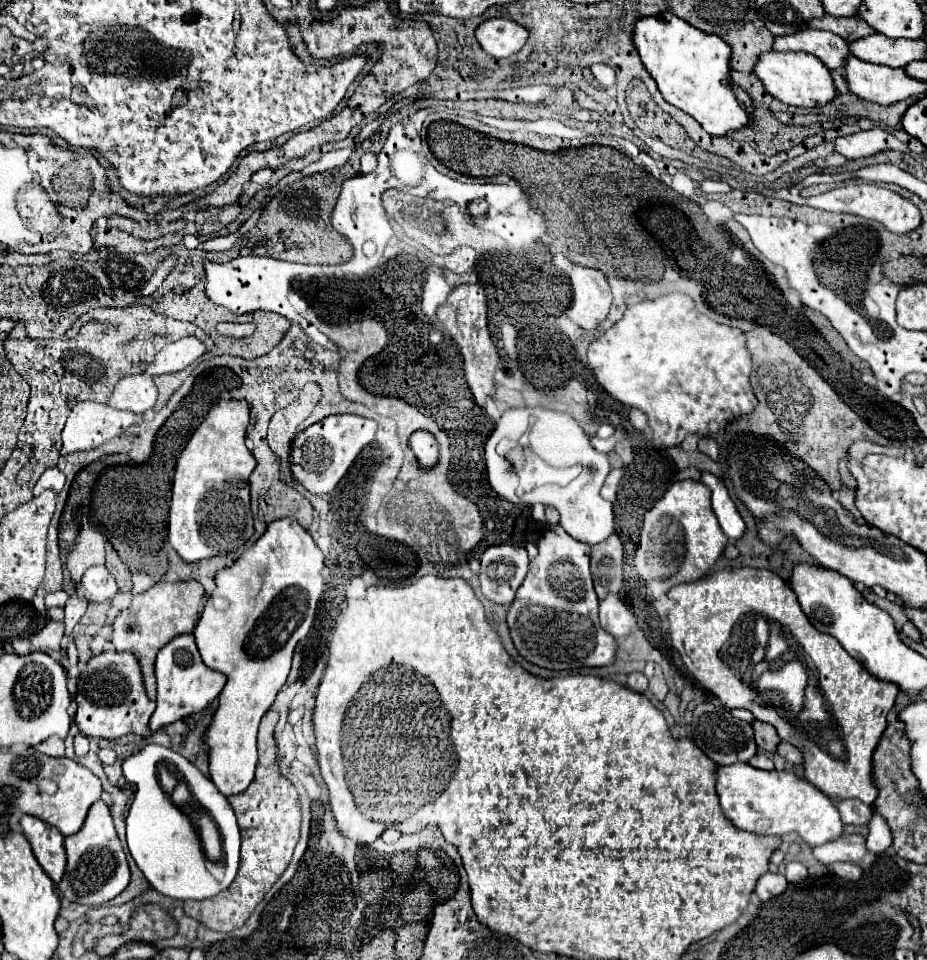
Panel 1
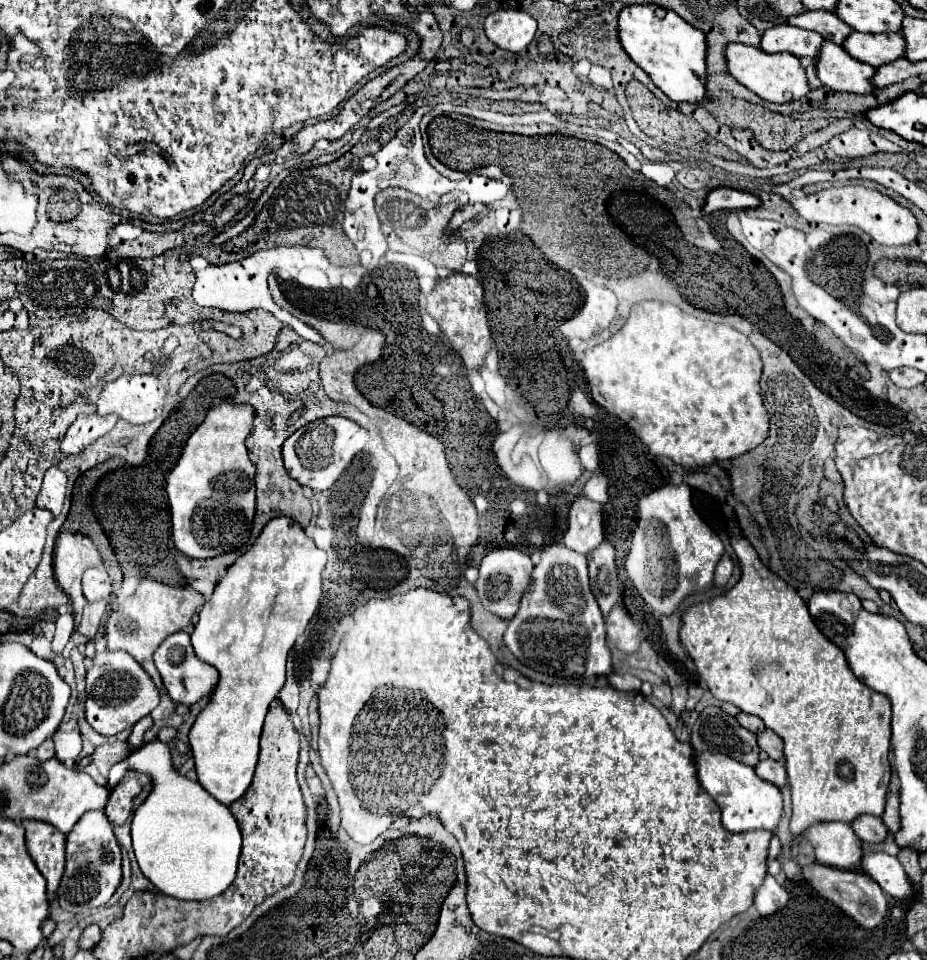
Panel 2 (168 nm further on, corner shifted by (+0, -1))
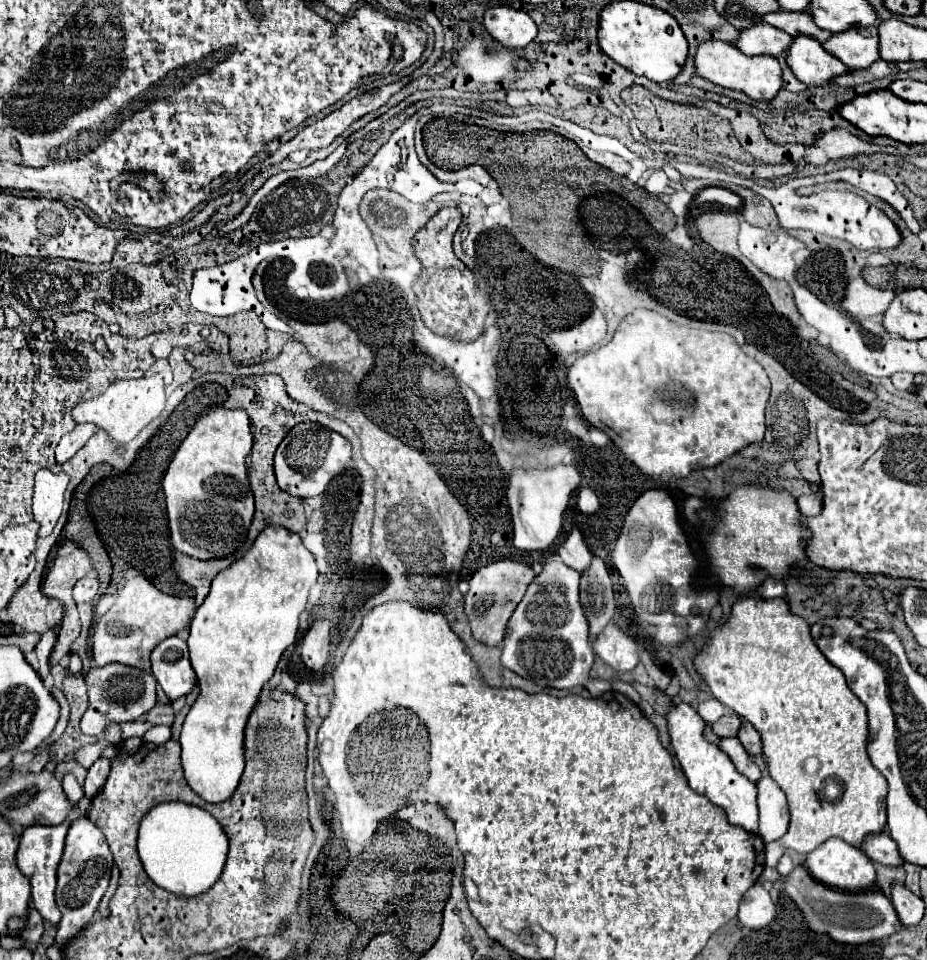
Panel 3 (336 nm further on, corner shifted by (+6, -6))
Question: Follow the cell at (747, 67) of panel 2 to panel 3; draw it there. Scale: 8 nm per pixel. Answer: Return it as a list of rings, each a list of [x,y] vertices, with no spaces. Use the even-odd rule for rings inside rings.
[[[707,40],[699,44],[695,54],[695,74],[723,88],[741,90],[755,100],[775,98],[783,84],[779,62],[773,56],[747,56],[747,54],[741,54],[733,44],[715,42],[715,40]]]

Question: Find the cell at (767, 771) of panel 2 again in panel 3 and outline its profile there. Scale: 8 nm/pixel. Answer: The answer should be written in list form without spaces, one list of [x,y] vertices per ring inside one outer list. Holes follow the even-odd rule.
[[[763,776],[757,784],[759,796],[759,836],[765,842],[779,840],[789,828],[789,806],[785,792],[771,780],[771,776]]]

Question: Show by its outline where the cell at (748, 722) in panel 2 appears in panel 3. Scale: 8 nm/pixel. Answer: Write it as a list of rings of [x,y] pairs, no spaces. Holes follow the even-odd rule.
[[[729,714],[729,716],[723,716],[721,720],[713,722],[711,728],[719,738],[731,738],[739,730],[739,724],[741,724],[741,718],[737,718],[735,714]]]

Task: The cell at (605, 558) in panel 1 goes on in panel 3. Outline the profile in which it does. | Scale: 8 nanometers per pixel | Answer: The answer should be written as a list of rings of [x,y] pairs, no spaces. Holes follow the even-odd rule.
[[[593,560],[587,572],[583,572],[579,600],[589,622],[589,632],[595,638],[611,622],[615,612],[611,576],[603,560]]]

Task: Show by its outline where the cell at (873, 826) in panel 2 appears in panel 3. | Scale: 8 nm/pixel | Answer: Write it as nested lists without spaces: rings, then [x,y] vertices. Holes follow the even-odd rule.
[[[881,832],[879,836],[871,836],[871,840],[867,840],[867,844],[863,844],[861,848],[873,862],[885,864],[885,866],[903,866],[905,860],[901,858],[897,844],[891,840],[891,836],[887,832]]]

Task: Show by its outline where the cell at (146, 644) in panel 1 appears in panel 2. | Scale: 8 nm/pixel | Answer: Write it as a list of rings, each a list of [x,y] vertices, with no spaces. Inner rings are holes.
[[[143,579],[133,595],[129,595],[107,619],[105,625],[105,637],[107,637],[107,649],[109,651],[127,651],[135,657],[135,661],[151,675],[155,687],[159,693],[163,693],[161,677],[153,665],[153,653],[155,649],[173,633],[181,629],[189,629],[193,623],[193,615],[203,607],[205,597],[191,589],[191,587],[169,587],[165,583]]]

